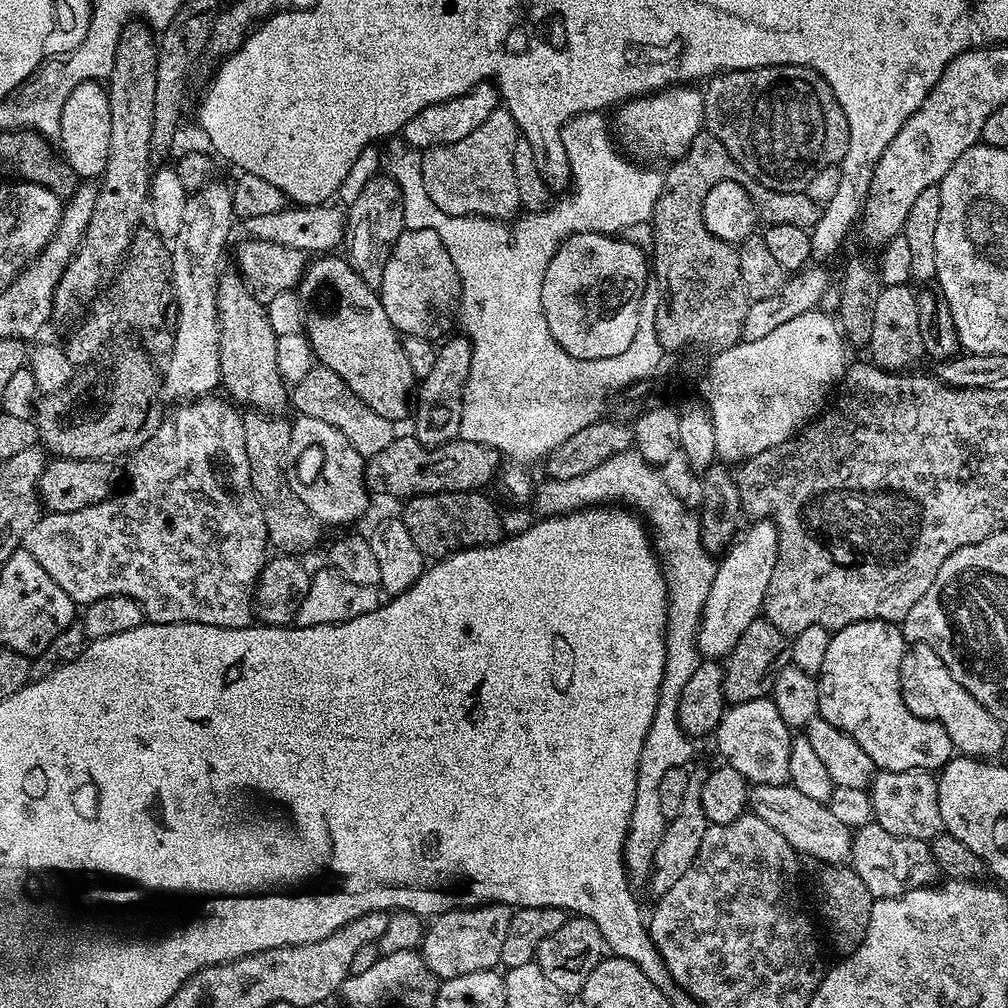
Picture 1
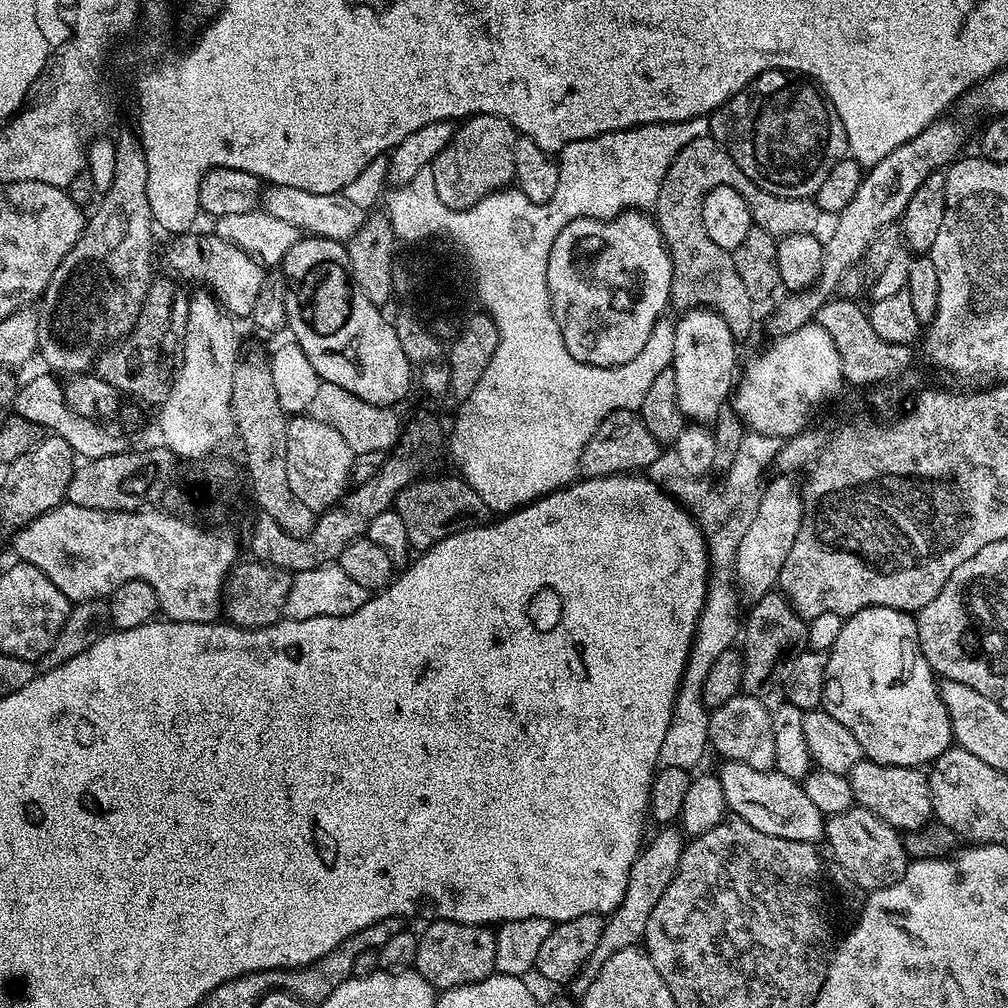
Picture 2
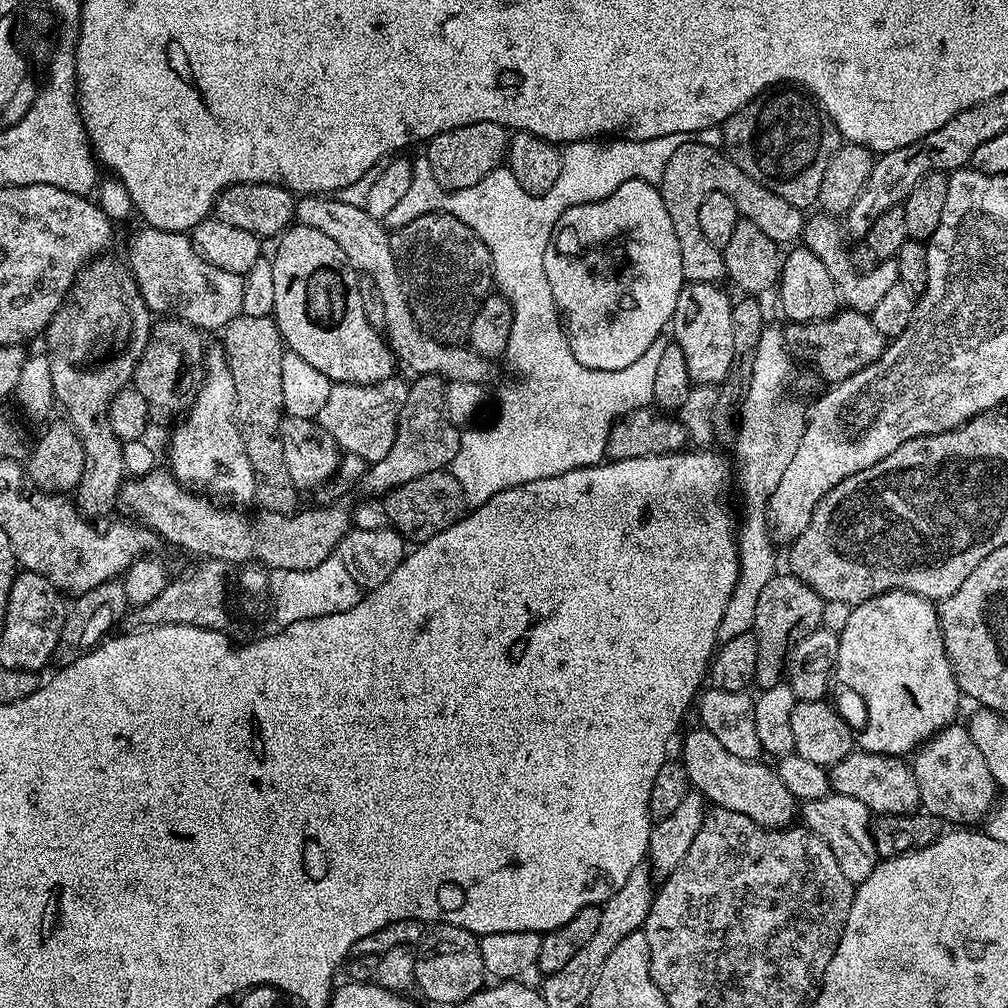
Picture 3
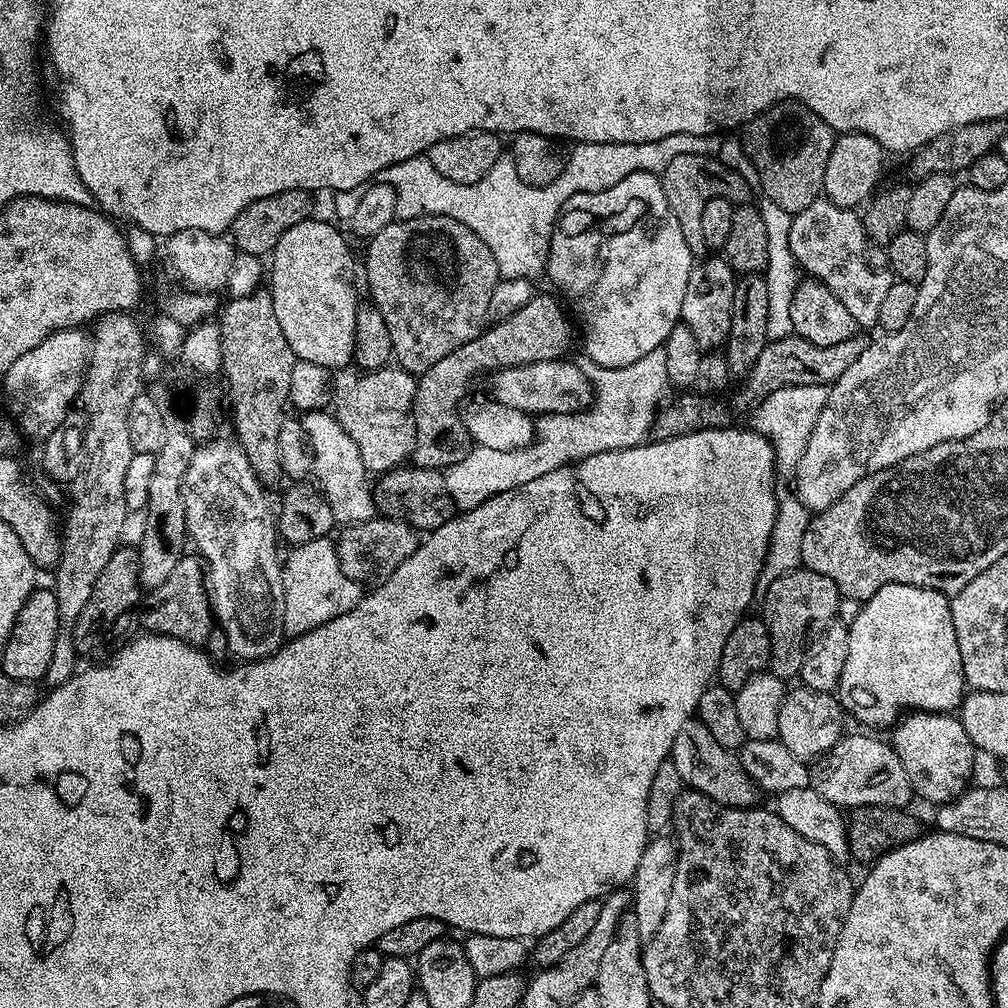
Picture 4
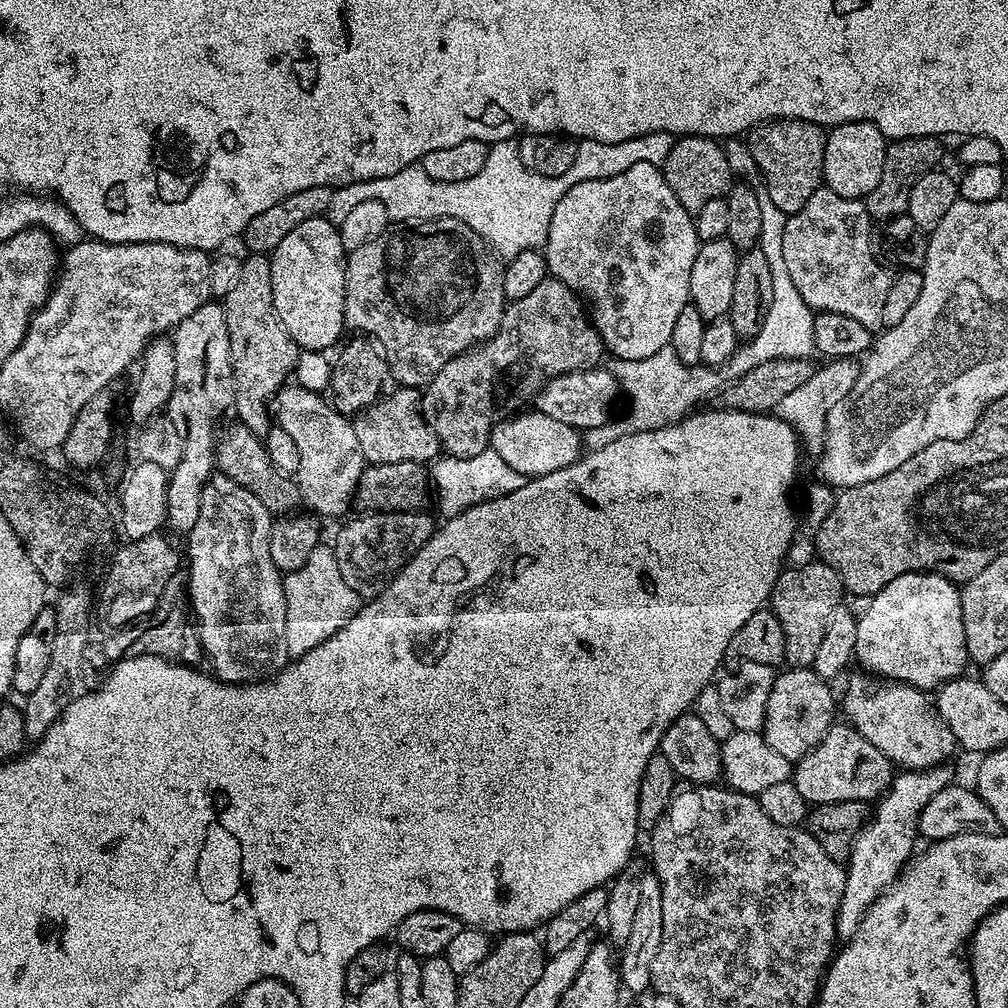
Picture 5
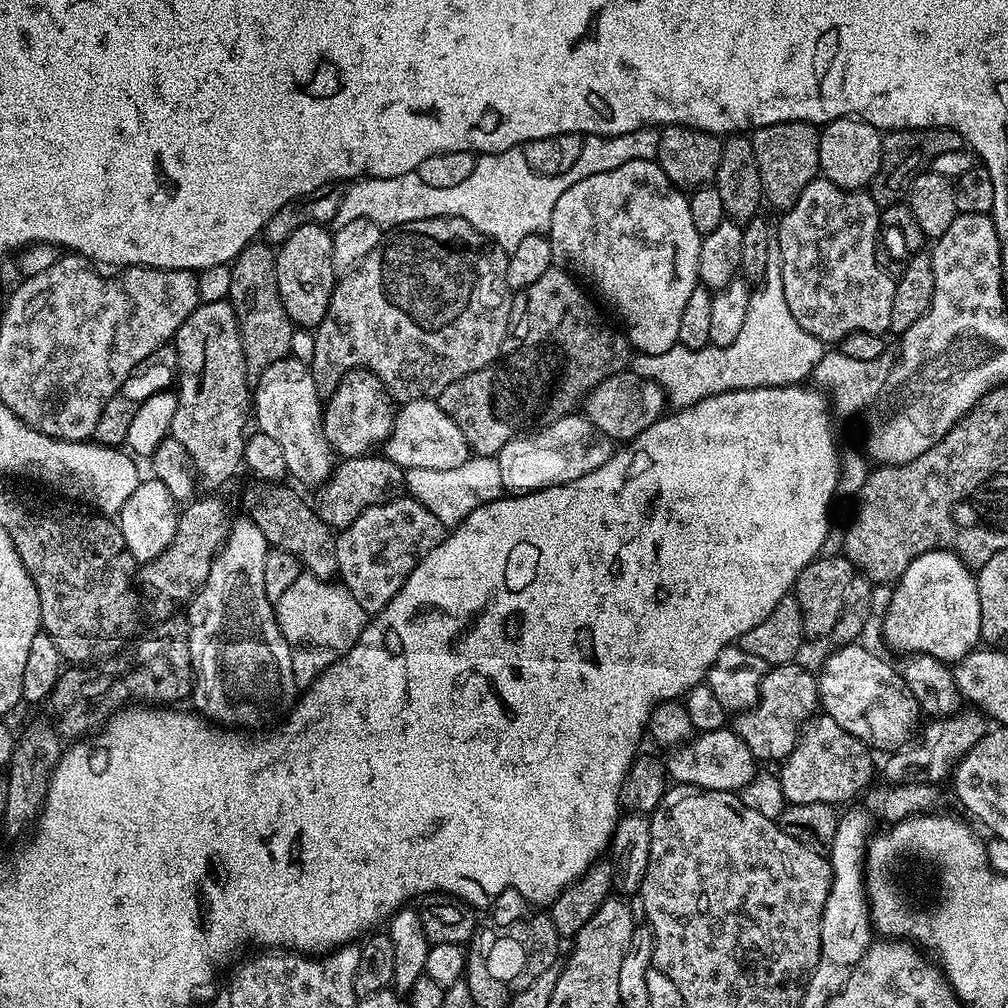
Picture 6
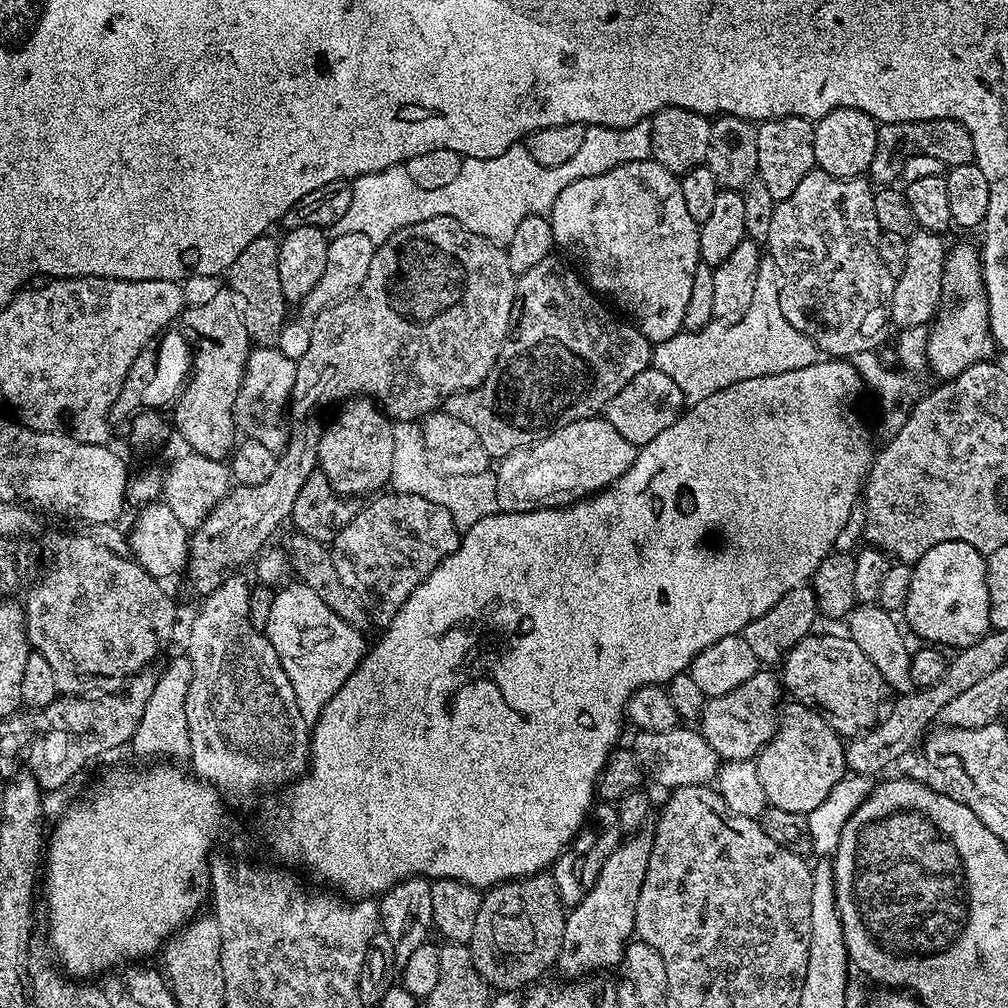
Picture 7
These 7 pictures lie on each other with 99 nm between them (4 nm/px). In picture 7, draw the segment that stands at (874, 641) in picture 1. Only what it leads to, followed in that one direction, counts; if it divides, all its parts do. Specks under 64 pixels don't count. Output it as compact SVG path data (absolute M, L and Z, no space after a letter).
M961 540L942 542L934 546L934 550L926 550L926 554L922 554L912 569L902 620L905 625L908 623L912 627L914 635L924 639L922 641L951 650L974 646L974 642L993 631L985 553L974 550L974 546Z

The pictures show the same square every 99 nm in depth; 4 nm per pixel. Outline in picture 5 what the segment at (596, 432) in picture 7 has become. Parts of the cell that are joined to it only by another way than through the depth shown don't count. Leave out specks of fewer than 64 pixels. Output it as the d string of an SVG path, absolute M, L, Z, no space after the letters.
M538 410L531 411L524 412L513 420L501 419L493 423L491 451L496 452L498 458L502 458L506 466L510 466L510 470L518 470L518 474L525 478L545 476L576 463L582 455L581 433L566 426L566 422L558 422Z

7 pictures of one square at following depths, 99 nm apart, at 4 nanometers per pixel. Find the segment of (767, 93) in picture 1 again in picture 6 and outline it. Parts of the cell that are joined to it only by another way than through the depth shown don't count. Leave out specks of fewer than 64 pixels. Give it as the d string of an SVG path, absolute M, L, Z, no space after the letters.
M801 120L778 122L765 128L755 129L750 139L754 146L754 158L758 158L758 170L764 187L764 199L770 205L787 210L798 202L798 194L806 190L810 181L817 179L820 172L818 146L820 133L817 125Z

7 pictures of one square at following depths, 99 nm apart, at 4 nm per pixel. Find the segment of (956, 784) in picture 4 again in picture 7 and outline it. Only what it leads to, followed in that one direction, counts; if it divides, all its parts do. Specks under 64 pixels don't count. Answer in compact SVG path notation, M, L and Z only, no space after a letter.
M810 634L789 650L782 661L782 684L789 697L801 704L814 706L823 714L828 724L841 737L852 738L863 734L879 721L882 715L880 703L884 700L886 685L878 666L858 650L847 635L816 636Z

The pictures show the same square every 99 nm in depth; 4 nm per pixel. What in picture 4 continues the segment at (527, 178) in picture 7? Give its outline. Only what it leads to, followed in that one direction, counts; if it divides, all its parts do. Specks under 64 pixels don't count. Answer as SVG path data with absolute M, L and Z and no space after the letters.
M670 134L670 138L662 138L654 142L638 142L637 144L603 144L594 142L593 144L571 145L572 153L567 153L564 161L562 174L554 178L546 186L530 186L518 178L518 170L514 170L514 162L511 155L502 154L494 166L490 166L486 178L482 178L473 184L459 184L450 182L450 178L442 178L438 170L429 162L427 155L421 154L410 158L406 162L396 164L393 168L387 168L382 174L383 179L392 185L398 198L396 207L396 219L409 220L415 216L449 216L454 218L454 222L462 222L462 226L470 226L486 246L490 246L490 254L494 254L494 262L498 262L498 270L504 278L529 278L543 277L548 266L548 247L552 241L552 227L556 224L560 216L562 206L571 196L579 192L597 192L606 190L610 186L615 186L617 182L622 182L622 178L630 178L630 174L635 172L655 172L661 174L666 170L666 166L680 154L707 153L710 148L716 148L720 144L721 137L713 134L710 136L691 136L690 134Z

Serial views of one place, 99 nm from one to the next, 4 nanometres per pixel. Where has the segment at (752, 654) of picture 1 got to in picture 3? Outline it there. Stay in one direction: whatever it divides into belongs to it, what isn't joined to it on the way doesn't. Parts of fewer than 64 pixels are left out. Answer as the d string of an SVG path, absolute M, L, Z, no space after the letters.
M777 574L766 582L762 594L758 594L758 607L754 610L752 635L758 642L758 670L754 681L757 689L778 686L785 679L788 656L806 634L821 627L820 619L825 600L806 582L791 574Z

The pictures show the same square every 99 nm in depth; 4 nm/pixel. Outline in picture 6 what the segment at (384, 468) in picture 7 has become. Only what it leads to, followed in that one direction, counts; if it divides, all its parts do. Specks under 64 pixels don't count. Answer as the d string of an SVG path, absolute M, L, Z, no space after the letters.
M366 368L347 372L327 397L322 408L322 427L326 442L340 458L366 456L379 449L392 432L394 401L383 382Z

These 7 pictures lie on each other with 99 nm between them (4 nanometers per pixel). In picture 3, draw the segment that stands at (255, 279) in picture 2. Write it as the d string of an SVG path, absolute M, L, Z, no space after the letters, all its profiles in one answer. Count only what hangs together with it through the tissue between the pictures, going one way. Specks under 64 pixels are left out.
M141 227L141 232L128 244L126 263L132 270L132 276L140 288L142 298L152 313L160 318L185 320L190 326L200 329L201 333L209 334L222 330L232 319L242 313L242 290L244 278L239 272L222 270L205 260L194 245L191 235L171 228Z

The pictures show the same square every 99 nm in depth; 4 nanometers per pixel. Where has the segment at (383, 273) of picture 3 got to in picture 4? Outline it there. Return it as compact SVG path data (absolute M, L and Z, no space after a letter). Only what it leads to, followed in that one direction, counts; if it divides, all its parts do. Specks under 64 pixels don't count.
M571 359L543 360L533 364L515 364L509 368L498 368L491 373L492 392L491 399L502 402L502 406L514 406L514 410L522 410L529 414L566 414L579 412L590 404L590 381L587 371L576 364L571 364Z

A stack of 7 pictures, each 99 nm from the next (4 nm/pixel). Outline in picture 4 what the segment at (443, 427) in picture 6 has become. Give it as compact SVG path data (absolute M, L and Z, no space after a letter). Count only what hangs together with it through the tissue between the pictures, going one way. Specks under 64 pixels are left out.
M399 366L375 368L372 372L364 372L361 377L361 380L354 381L341 396L339 393L334 404L334 415L342 430L354 440L354 446L358 446L358 454L362 458L364 467L369 473L383 474L391 468L401 467L411 457L412 448L416 445L412 403L416 393L417 377Z

